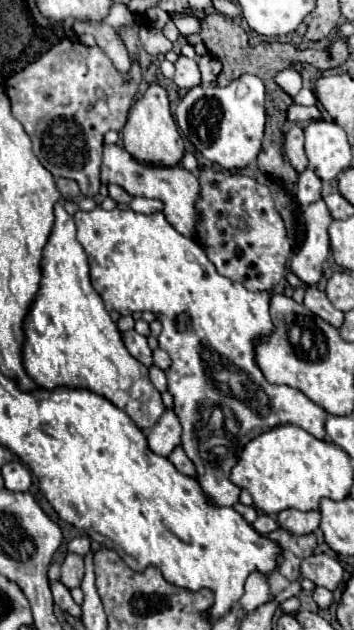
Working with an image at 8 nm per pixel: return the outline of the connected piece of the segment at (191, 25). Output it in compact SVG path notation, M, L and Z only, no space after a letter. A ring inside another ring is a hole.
M182 17L182 19L174 19L174 23L176 23L180 35L184 35L184 37L194 35L194 33L200 33L202 21L204 21L204 19L198 19L198 17Z

